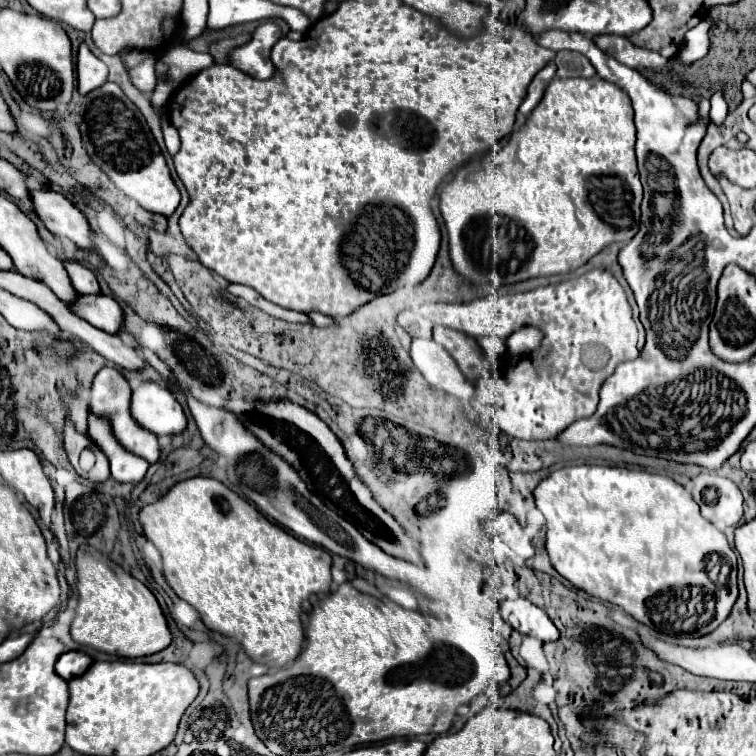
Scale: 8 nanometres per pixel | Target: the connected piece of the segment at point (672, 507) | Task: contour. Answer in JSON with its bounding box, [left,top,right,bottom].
[534,464,738,638]

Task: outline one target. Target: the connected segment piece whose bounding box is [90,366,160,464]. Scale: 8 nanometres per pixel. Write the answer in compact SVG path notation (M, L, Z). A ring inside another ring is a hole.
M104 366L96 378L94 378L94 384L92 384L92 390L90 390L90 408L108 418L110 424L112 424L112 430L114 430L114 436L118 438L118 442L130 450L132 454L144 458L148 464L154 464L158 458L160 458L160 446L158 446L158 436L144 430L130 414L130 400L132 400L132 388L128 384L128 380L114 368L114 366Z

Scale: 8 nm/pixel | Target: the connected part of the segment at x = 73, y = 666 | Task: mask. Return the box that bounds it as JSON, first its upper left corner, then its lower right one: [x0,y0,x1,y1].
[56,652,92,680]

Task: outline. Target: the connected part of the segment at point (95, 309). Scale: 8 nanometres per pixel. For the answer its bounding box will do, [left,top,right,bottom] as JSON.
[68,294,124,334]

